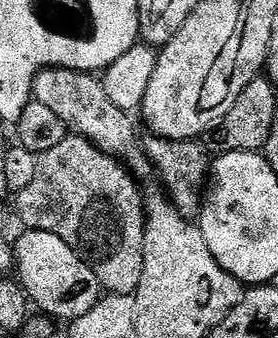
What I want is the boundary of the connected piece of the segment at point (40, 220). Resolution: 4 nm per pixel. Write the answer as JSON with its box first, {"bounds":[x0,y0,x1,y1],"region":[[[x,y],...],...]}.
{"bounds":[16,135,144,295],"region":[[[65,135],[62,143],[58,143],[58,147],[53,147],[50,151],[39,154],[38,172],[34,174],[34,183],[30,183],[30,187],[19,190],[17,197],[20,198],[16,201],[16,209],[20,212],[21,226],[56,233],[58,239],[62,239],[62,243],[69,245],[88,264],[90,271],[94,271],[94,275],[98,275],[98,283],[105,294],[126,293],[132,295],[135,294],[138,283],[142,279],[142,267],[144,266],[144,197],[136,184],[138,184],[137,178],[116,158],[106,155],[84,137]]]}

